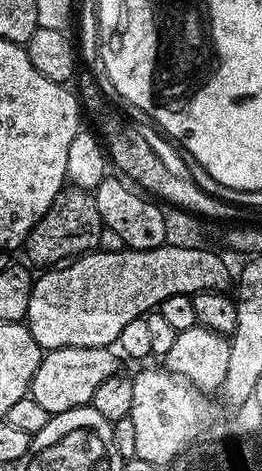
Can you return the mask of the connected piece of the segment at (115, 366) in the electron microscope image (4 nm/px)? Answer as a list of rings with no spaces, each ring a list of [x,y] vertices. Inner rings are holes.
[[[58,348],[47,351],[43,355],[37,371],[34,372],[30,389],[30,397],[38,400],[38,405],[46,408],[51,416],[70,412],[70,408],[87,406],[92,401],[94,391],[110,376],[114,376],[121,369],[115,349],[102,348]]]

